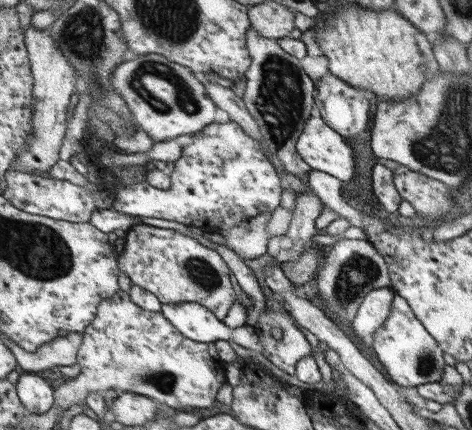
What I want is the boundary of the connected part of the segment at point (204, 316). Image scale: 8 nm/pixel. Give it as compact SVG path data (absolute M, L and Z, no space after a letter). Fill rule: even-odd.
M196 302L178 304L161 304L161 314L172 322L173 326L185 338L195 342L215 343L235 338L233 328L229 328L215 312Z

